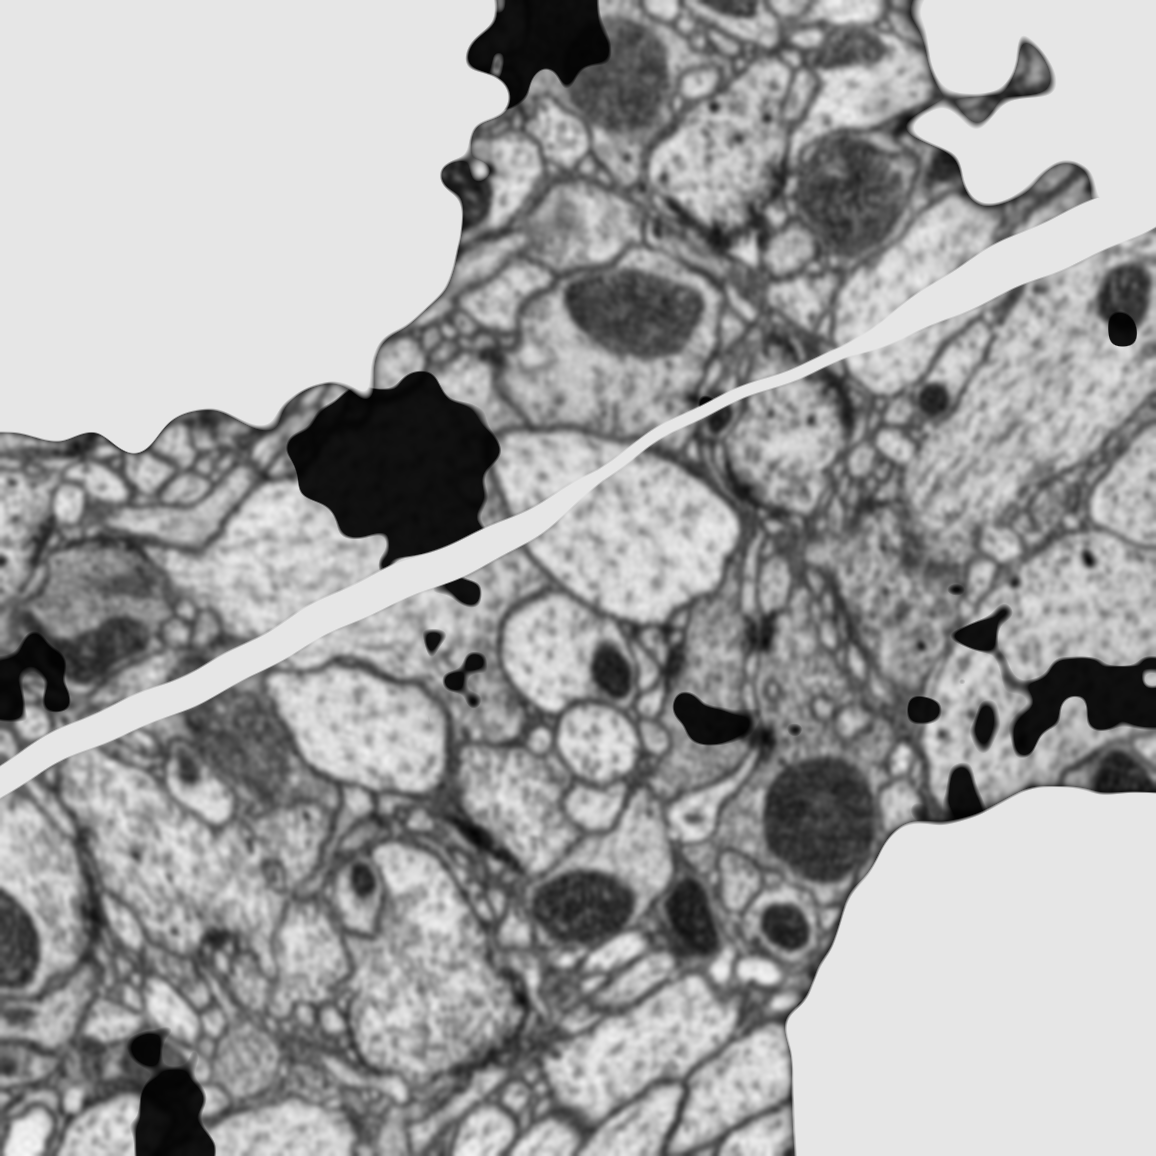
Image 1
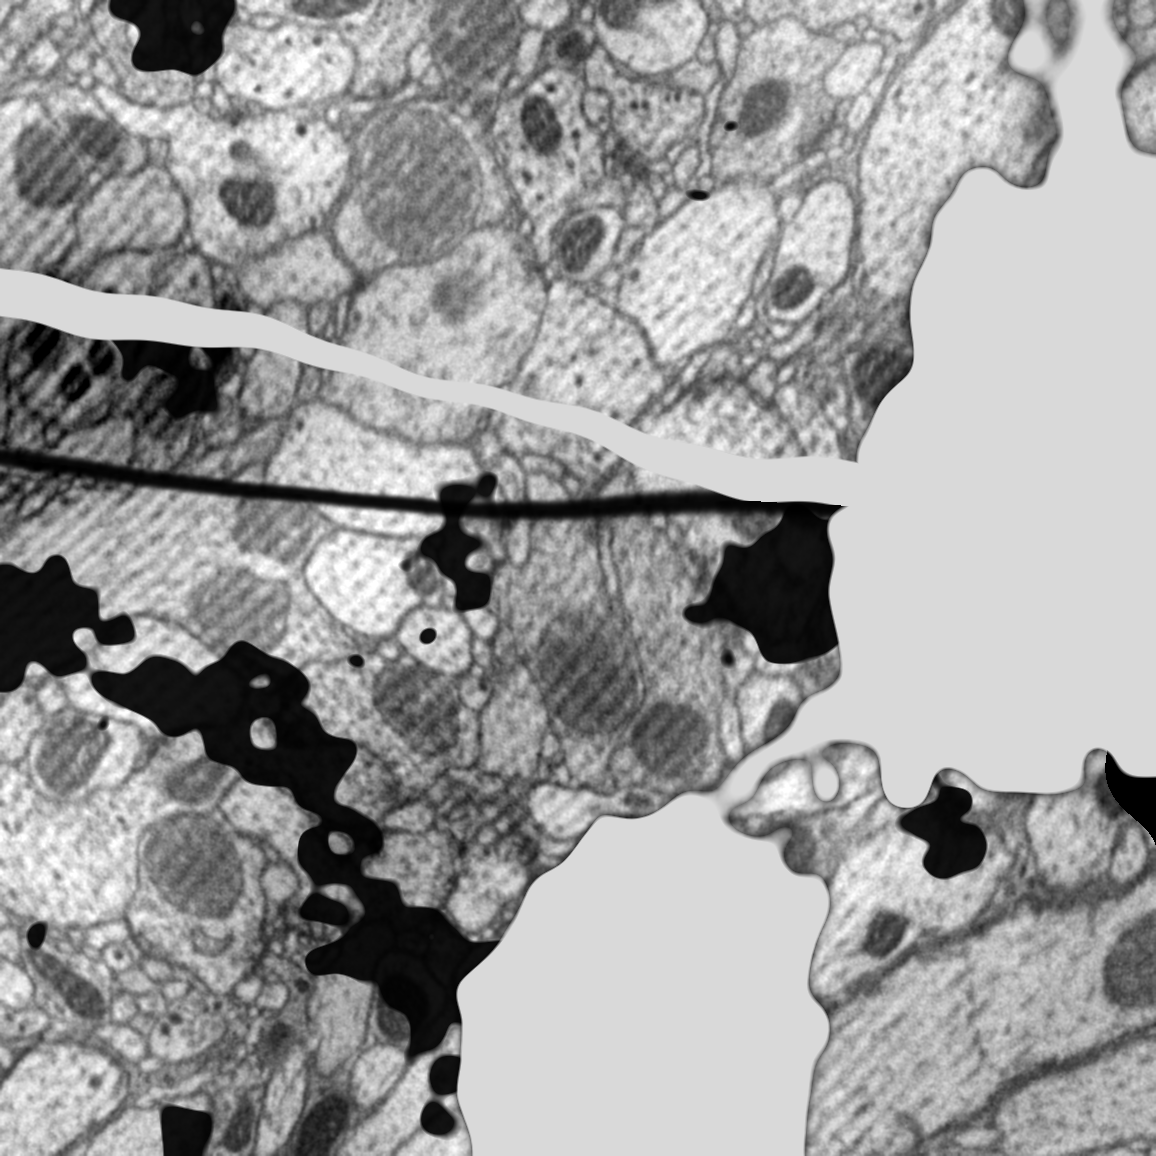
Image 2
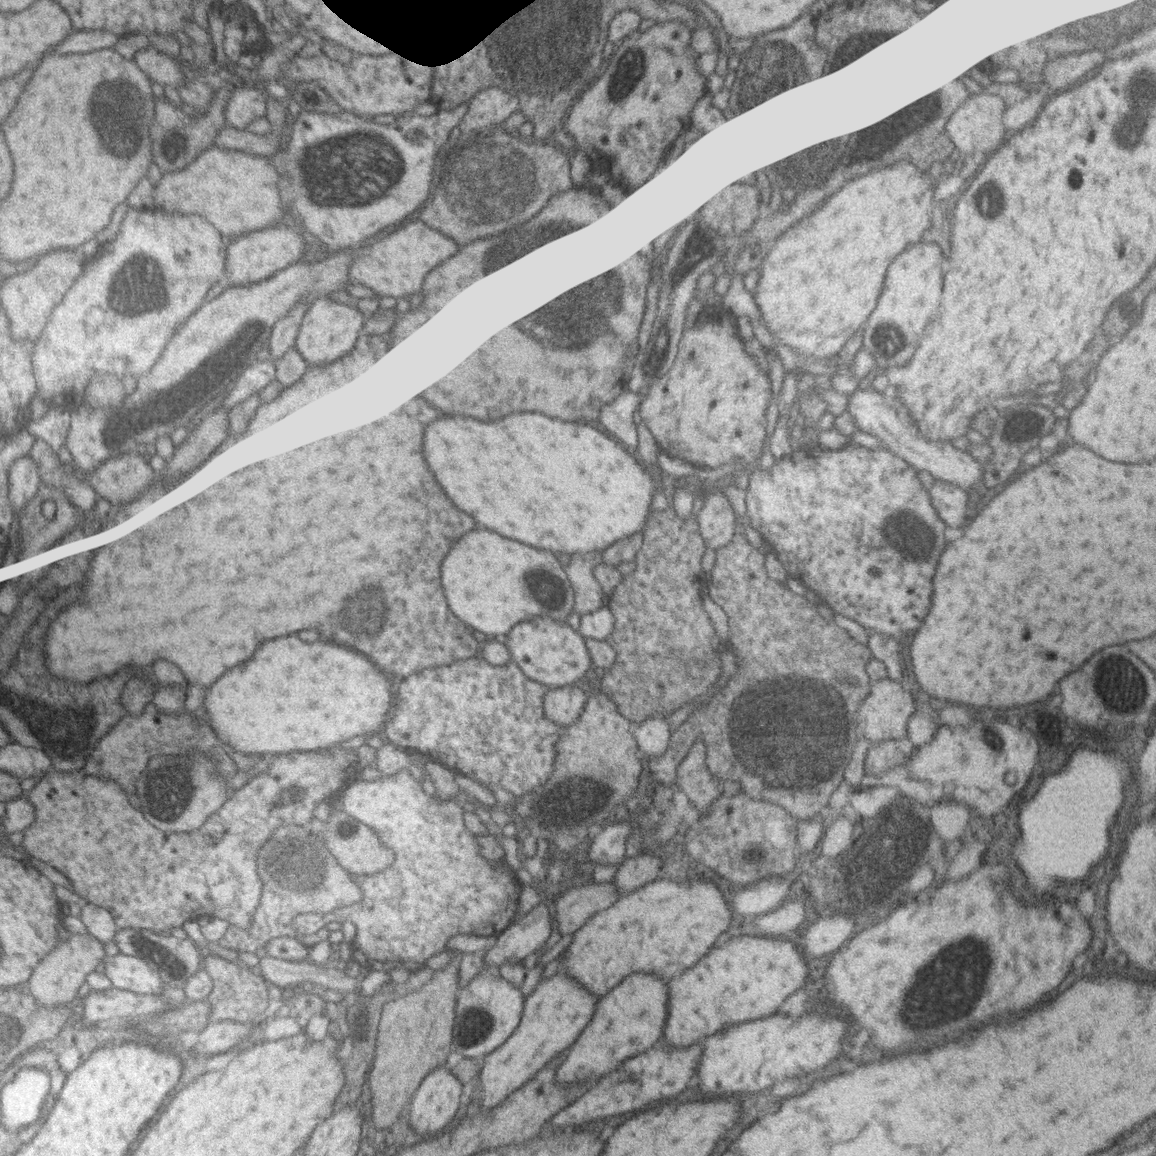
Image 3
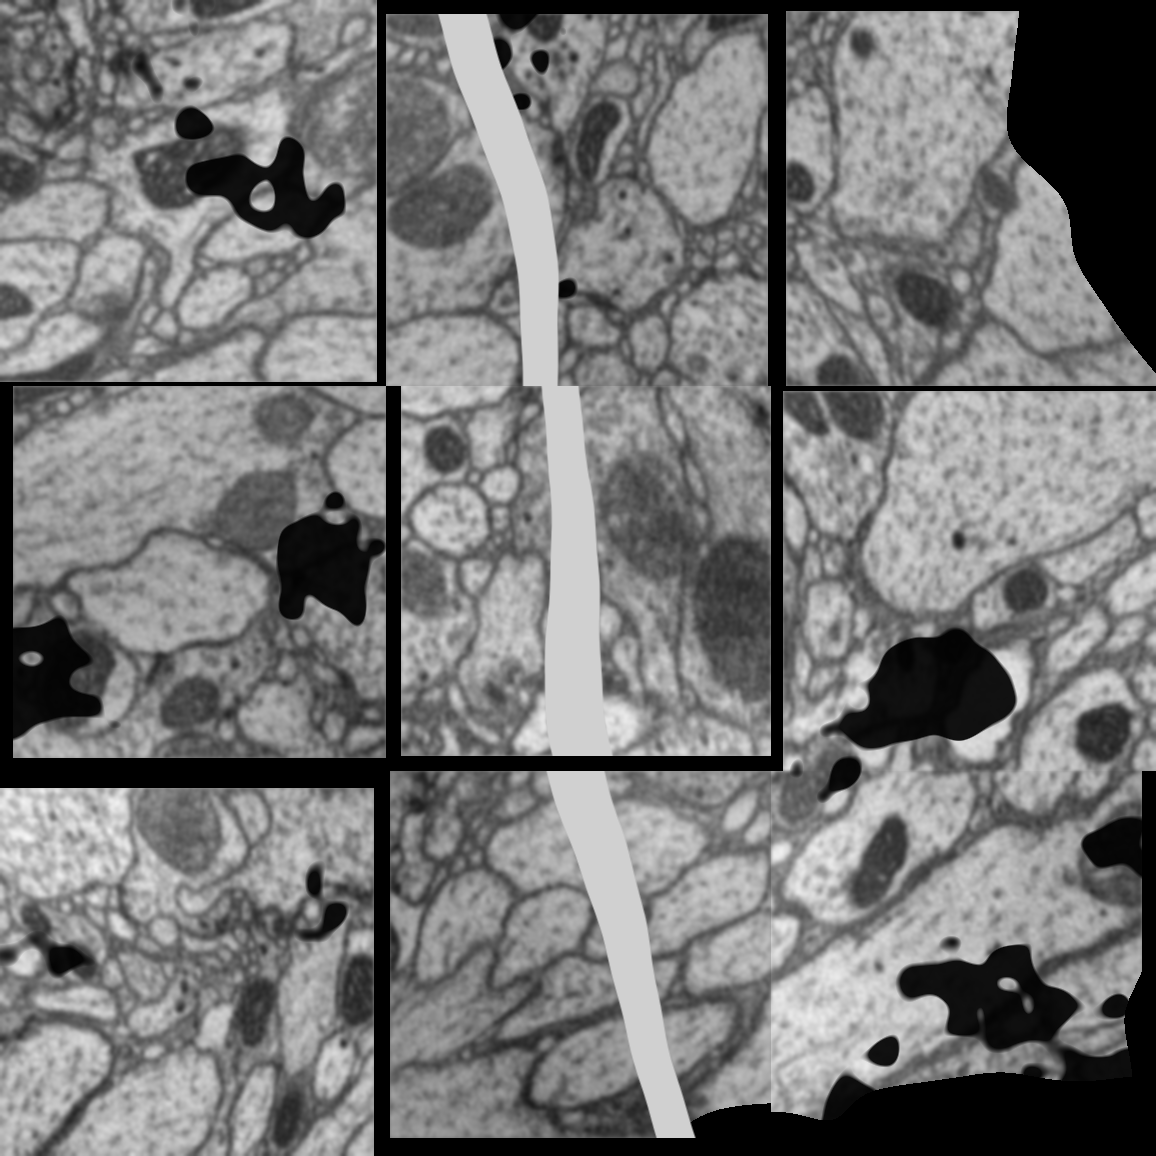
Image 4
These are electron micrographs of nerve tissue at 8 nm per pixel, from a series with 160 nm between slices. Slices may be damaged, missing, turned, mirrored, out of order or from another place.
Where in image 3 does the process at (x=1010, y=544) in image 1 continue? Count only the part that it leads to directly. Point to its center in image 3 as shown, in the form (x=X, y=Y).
(x=883, y=417)

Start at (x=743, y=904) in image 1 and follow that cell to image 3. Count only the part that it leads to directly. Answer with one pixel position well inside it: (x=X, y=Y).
(x=694, y=780)

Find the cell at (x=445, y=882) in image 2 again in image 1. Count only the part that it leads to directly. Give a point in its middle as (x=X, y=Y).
(x=421, y=999)

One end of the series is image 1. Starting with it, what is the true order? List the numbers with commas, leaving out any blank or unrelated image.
1, 3, 4, 2

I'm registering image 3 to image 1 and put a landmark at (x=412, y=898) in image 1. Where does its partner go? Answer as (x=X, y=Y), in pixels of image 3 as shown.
(x=395, y=824)

